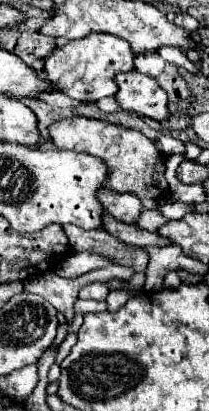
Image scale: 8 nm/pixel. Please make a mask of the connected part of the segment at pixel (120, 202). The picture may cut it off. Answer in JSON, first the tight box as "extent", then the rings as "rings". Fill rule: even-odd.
{"extent":[97,190,143,224],"rings":[[[99,190],[97,198],[101,200],[105,212],[109,212],[113,218],[121,220],[121,222],[129,222],[135,224],[139,220],[139,214],[143,212],[141,200],[135,194],[121,194],[115,190]]]}

